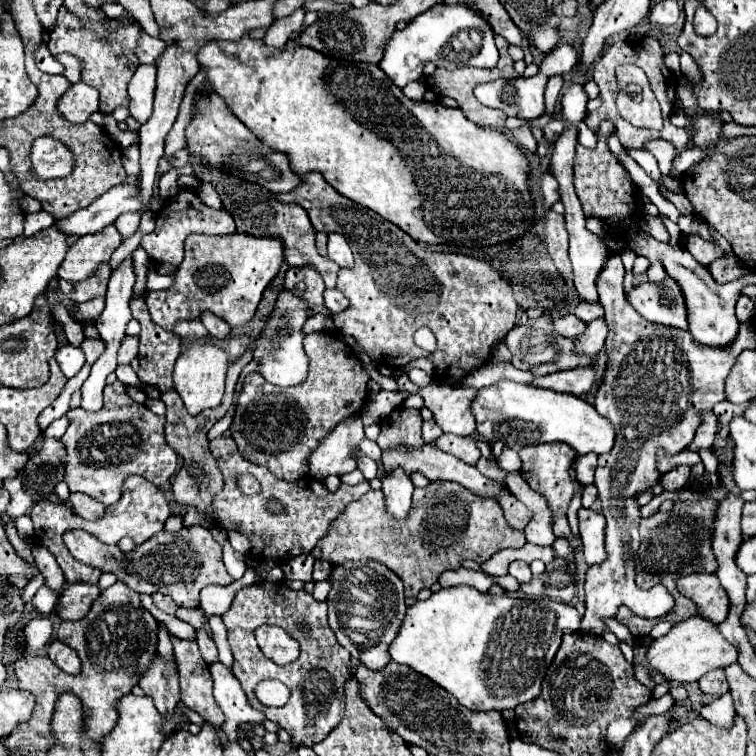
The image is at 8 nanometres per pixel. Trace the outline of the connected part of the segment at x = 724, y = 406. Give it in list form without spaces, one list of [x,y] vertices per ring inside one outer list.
[[[724,400],[714,406],[712,411],[721,423],[721,430],[718,433],[720,438],[725,439],[729,436],[728,423],[730,423],[730,419],[732,419],[732,417],[743,415],[749,404],[750,401],[742,404],[733,404]]]

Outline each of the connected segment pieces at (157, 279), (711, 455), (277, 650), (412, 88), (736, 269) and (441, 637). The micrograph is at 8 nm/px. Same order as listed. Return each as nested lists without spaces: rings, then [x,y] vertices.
[[[152,269],[148,275],[146,287],[148,287],[148,291],[160,291],[160,289],[170,289],[172,283],[174,283],[174,275],[160,275]]]
[[[712,448],[700,449],[700,457],[705,466],[706,473],[717,473],[719,461]]]
[[[262,625],[256,629],[256,639],[262,653],[277,665],[284,666],[298,658],[296,639],[286,635],[286,631],[280,627]]]
[[[419,80],[412,81],[403,88],[404,95],[414,100],[422,100],[425,92],[426,87]]]
[[[720,257],[716,261],[712,261],[710,265],[710,273],[716,281],[720,283],[728,283],[728,281],[736,281],[742,275],[748,275],[750,271],[746,269],[744,263],[740,263],[740,259],[736,257]]]
[[[450,587],[450,589],[440,589],[440,591],[432,593],[430,599],[416,601],[412,607],[408,607],[408,615],[404,619],[404,627],[400,629],[400,635],[390,645],[390,657],[396,663],[410,665],[418,673],[422,673],[428,679],[432,679],[434,683],[438,683],[440,687],[450,691],[468,709],[474,709],[474,711],[490,711],[490,709],[506,711],[506,709],[514,709],[520,703],[532,701],[532,699],[536,699],[540,695],[546,669],[550,667],[550,663],[552,663],[552,659],[554,659],[554,655],[556,655],[556,651],[560,647],[564,629],[578,631],[578,627],[580,627],[580,615],[578,615],[578,611],[572,605],[562,605],[562,603],[556,603],[552,599],[520,599],[520,597],[510,597],[510,595],[500,595],[500,597],[484,595],[478,589],[474,589],[474,587]]]

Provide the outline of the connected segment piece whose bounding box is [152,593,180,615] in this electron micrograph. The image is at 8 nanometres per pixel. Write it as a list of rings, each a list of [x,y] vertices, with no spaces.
[[[152,593],[152,599],[154,599],[154,605],[164,611],[164,613],[170,613],[170,615],[176,615],[176,611],[180,609],[172,599],[168,599],[168,595],[162,595],[162,593]]]

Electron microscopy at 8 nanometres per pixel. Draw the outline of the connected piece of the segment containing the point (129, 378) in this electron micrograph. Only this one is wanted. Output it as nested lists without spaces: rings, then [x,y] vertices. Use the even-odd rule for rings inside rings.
[[[118,365],[116,368],[117,379],[124,384],[138,384],[137,374],[130,365]],[[136,381],[136,383],[135,383]]]

